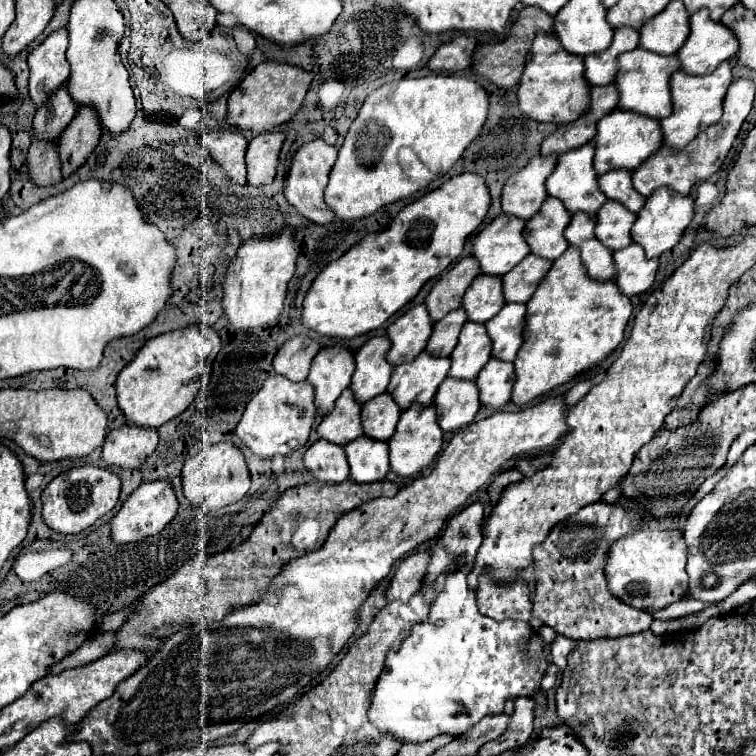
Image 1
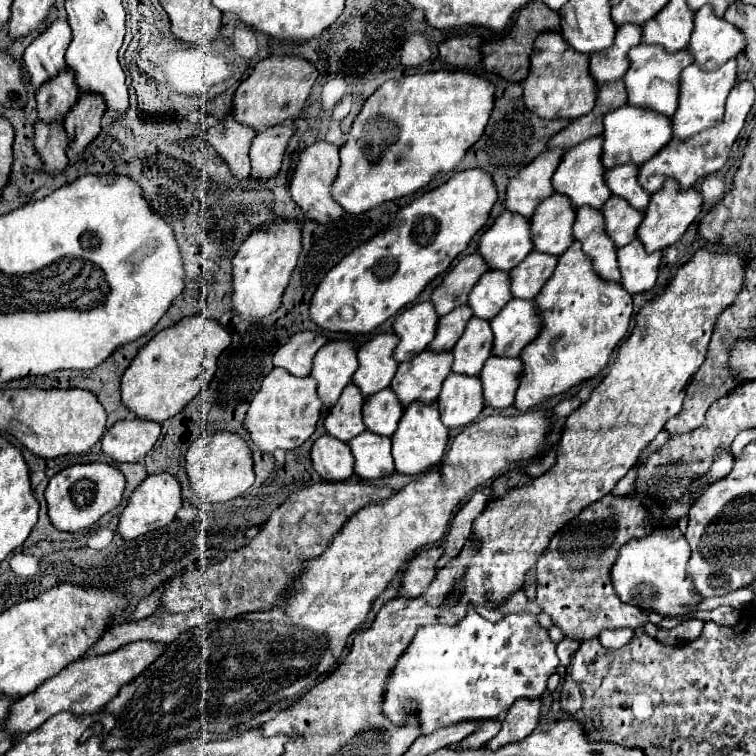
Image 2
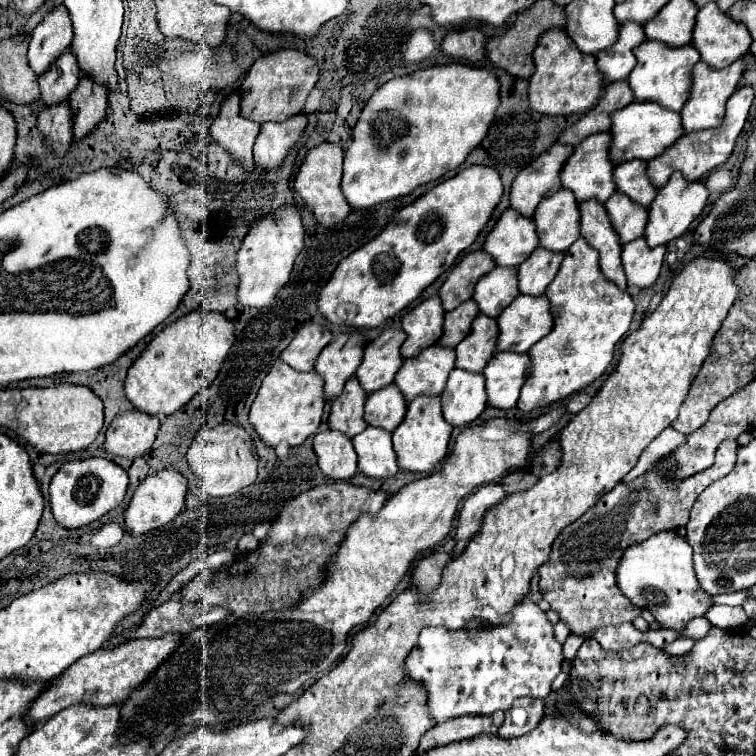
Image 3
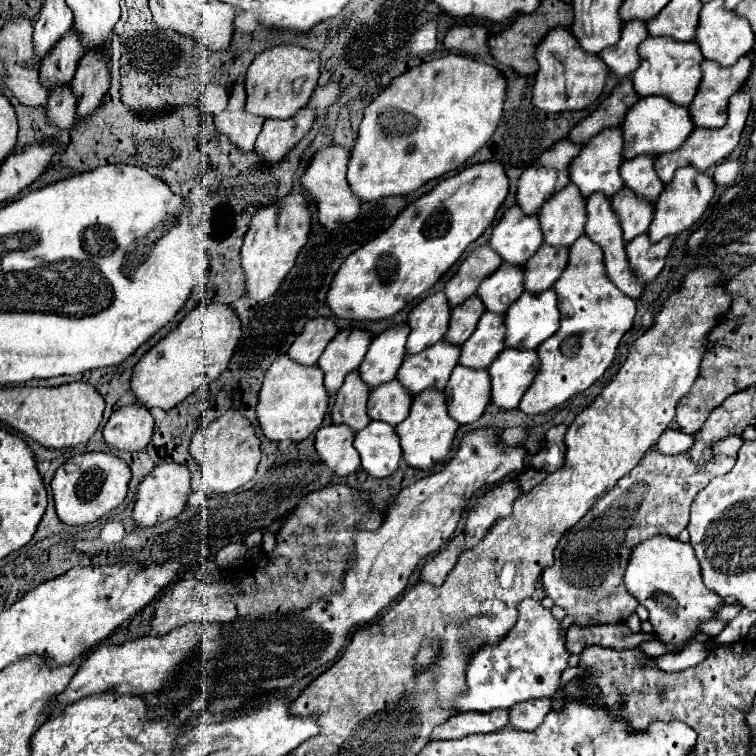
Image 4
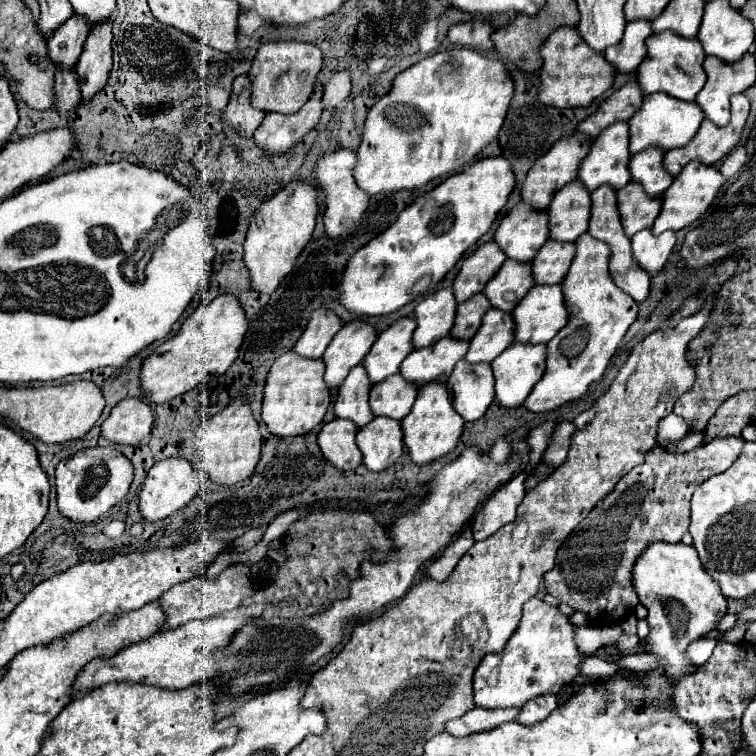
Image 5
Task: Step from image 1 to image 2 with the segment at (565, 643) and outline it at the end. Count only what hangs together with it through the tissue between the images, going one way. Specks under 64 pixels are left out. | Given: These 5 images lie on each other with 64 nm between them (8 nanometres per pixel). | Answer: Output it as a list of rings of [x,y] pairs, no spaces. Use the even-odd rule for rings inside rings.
[[[564,638],[562,642],[558,642],[556,654],[560,658],[560,666],[566,666],[570,662],[570,658],[578,650],[578,646],[580,646],[580,642],[578,640],[572,640],[572,638]]]

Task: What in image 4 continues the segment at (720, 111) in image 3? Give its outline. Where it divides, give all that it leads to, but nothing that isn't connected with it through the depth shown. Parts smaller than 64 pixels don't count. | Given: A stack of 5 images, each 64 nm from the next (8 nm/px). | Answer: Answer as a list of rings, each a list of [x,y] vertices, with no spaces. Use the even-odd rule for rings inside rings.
[[[742,56],[734,66],[722,68],[712,60],[702,60],[700,68],[702,68],[702,80],[700,80],[700,86],[698,86],[698,92],[692,100],[692,104],[688,106],[688,112],[692,116],[694,128],[720,128],[726,124],[728,98],[740,90],[742,82],[748,78],[748,74],[752,70],[752,62],[748,56]]]

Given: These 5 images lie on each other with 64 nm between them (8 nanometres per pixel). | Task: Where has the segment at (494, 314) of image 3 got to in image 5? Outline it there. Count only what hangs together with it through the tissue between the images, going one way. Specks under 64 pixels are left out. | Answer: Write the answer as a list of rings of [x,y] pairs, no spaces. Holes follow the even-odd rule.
[[[506,260],[496,276],[484,286],[482,294],[490,300],[492,308],[502,312],[512,312],[512,308],[526,296],[534,286],[530,262]]]

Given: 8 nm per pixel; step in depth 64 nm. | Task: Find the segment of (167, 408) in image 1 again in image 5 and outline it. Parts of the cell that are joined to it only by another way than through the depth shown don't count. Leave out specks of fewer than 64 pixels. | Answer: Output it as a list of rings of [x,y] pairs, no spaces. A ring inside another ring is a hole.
[[[218,296],[198,306],[192,316],[184,320],[182,328],[144,360],[140,368],[142,396],[152,404],[164,404],[194,390],[206,378],[224,374],[236,360],[246,330],[248,322],[244,310],[234,296]]]

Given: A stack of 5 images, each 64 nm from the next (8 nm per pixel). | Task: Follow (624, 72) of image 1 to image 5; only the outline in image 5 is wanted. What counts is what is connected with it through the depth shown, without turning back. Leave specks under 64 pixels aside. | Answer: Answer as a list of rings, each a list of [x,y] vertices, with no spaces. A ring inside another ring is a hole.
[[[660,32],[660,34],[652,34],[646,40],[646,48],[648,48],[648,54],[642,60],[636,74],[640,90],[644,94],[664,92],[672,98],[686,100],[686,102],[694,100],[706,82],[706,74],[702,68],[702,60],[704,60],[702,44],[696,38],[682,38],[682,36],[676,36],[674,32]]]

